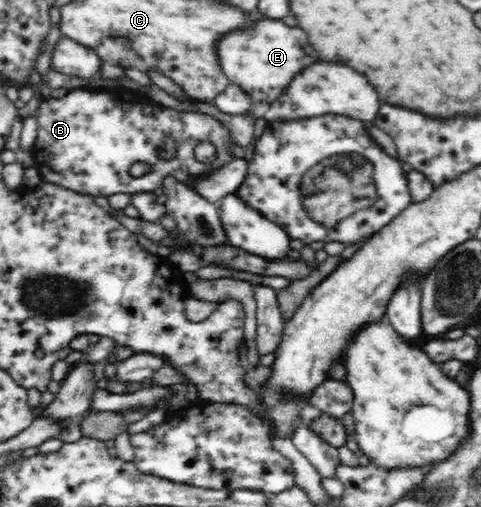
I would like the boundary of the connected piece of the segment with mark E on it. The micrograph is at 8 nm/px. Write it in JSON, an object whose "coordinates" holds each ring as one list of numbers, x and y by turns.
{"coordinates":[[268,17,226,33,216,41,216,49,227,78,249,95,253,105,272,105,298,73,318,62,318,53,310,47,308,36,301,27,291,27,282,20]]}

